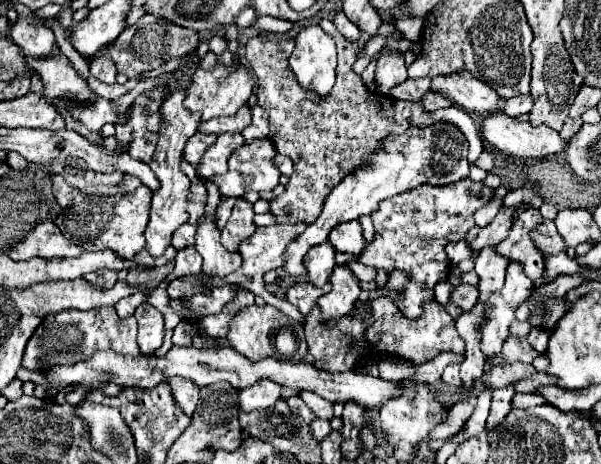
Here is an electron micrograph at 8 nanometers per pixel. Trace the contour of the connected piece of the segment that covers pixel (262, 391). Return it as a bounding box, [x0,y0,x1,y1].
[239,380,281,412]

